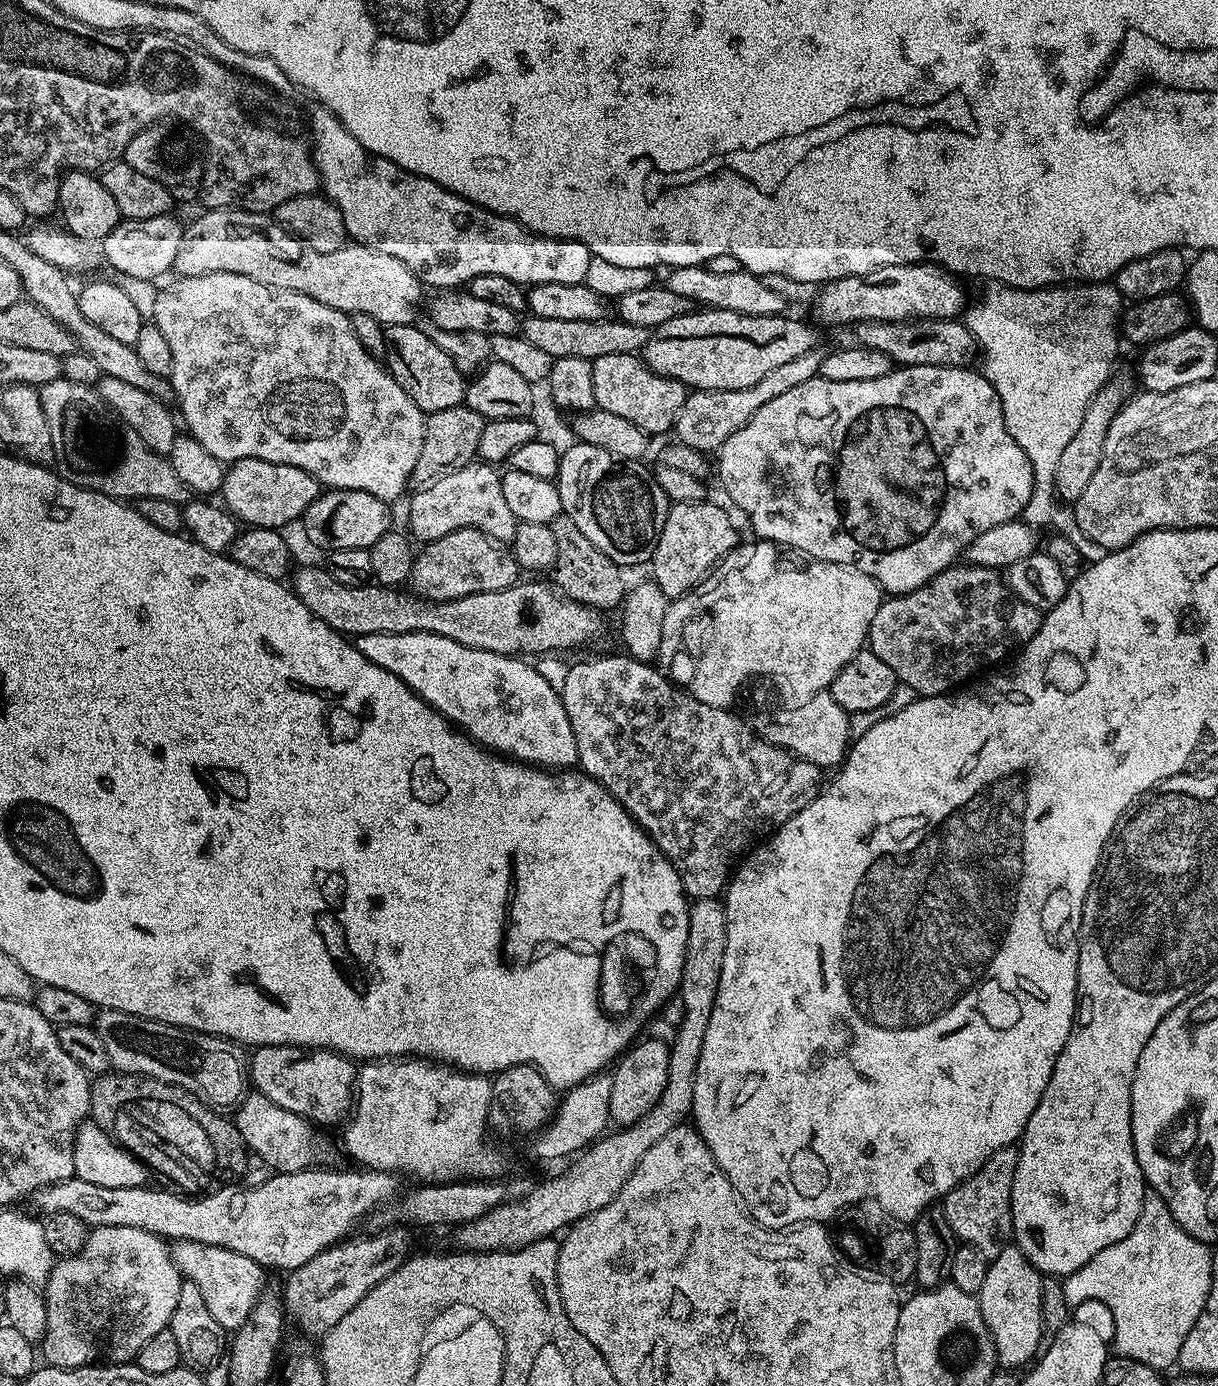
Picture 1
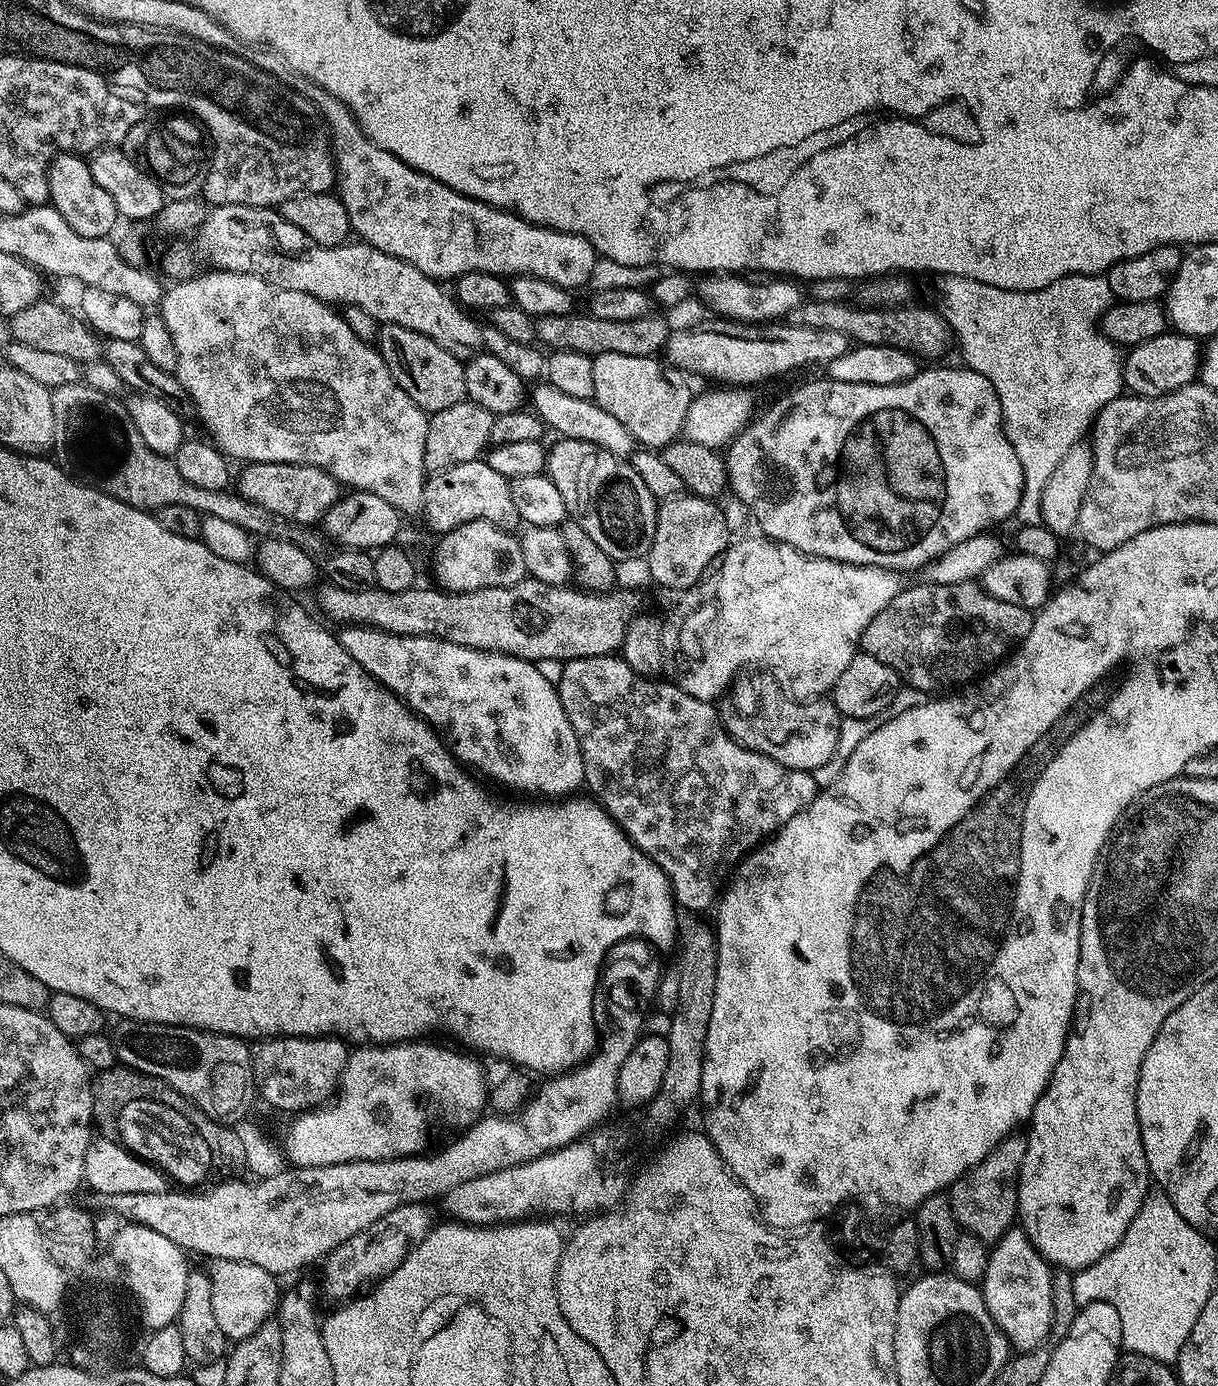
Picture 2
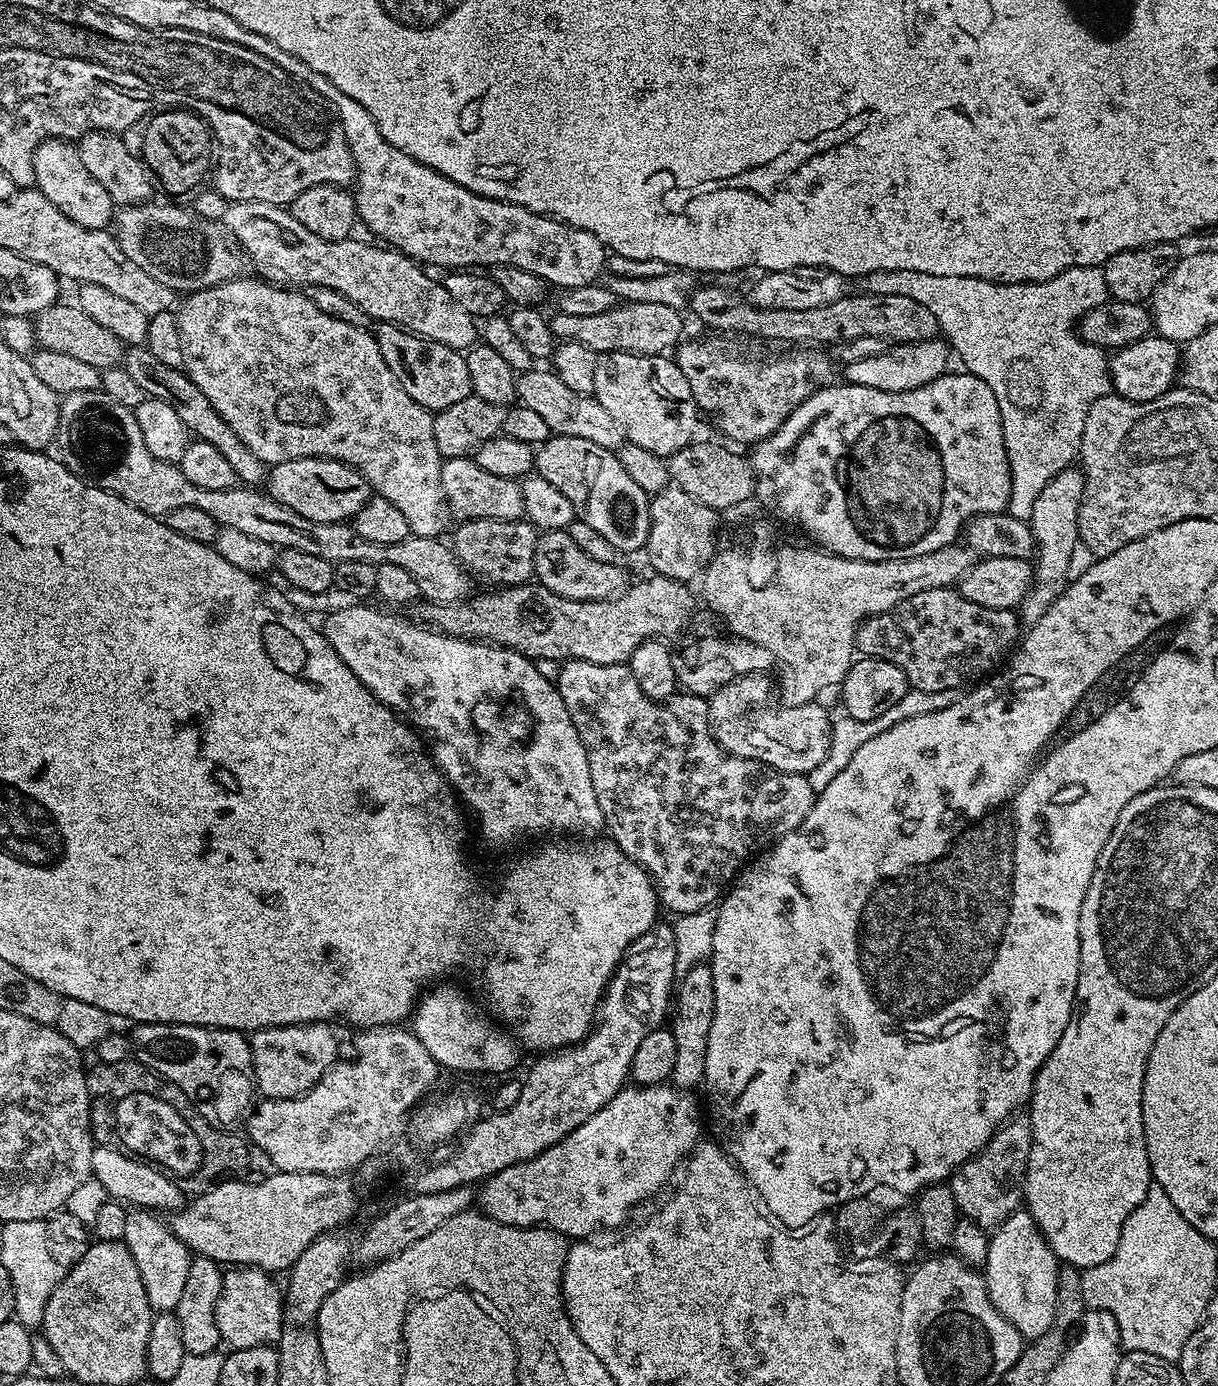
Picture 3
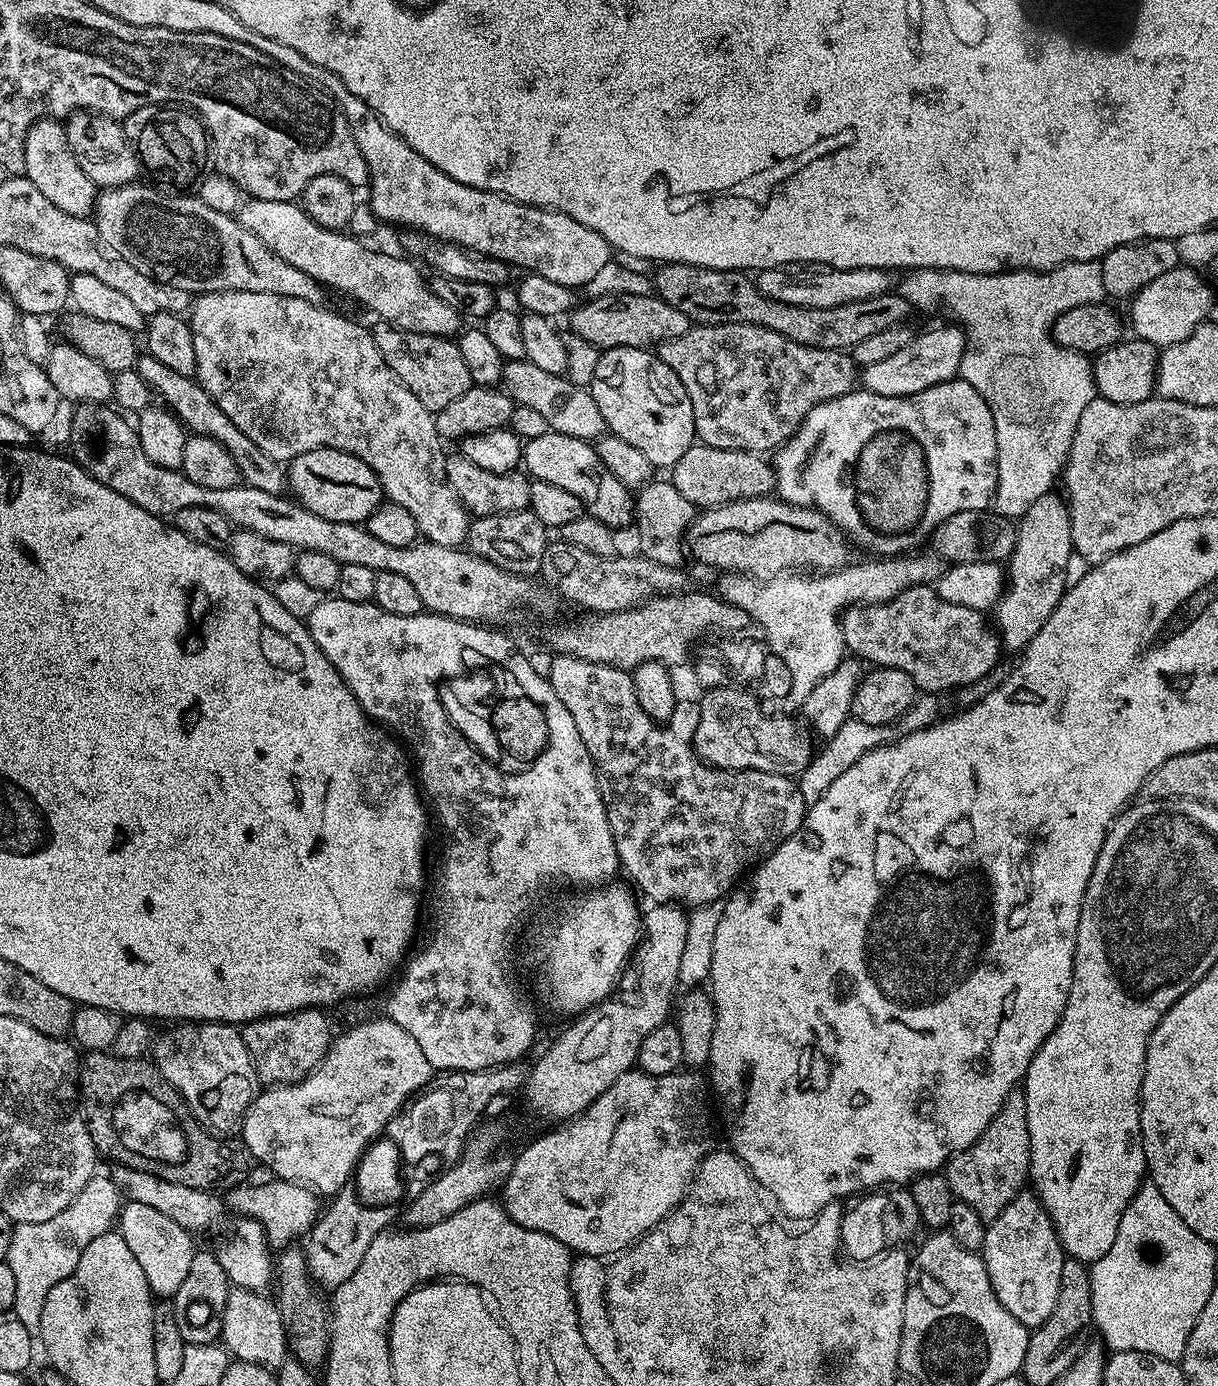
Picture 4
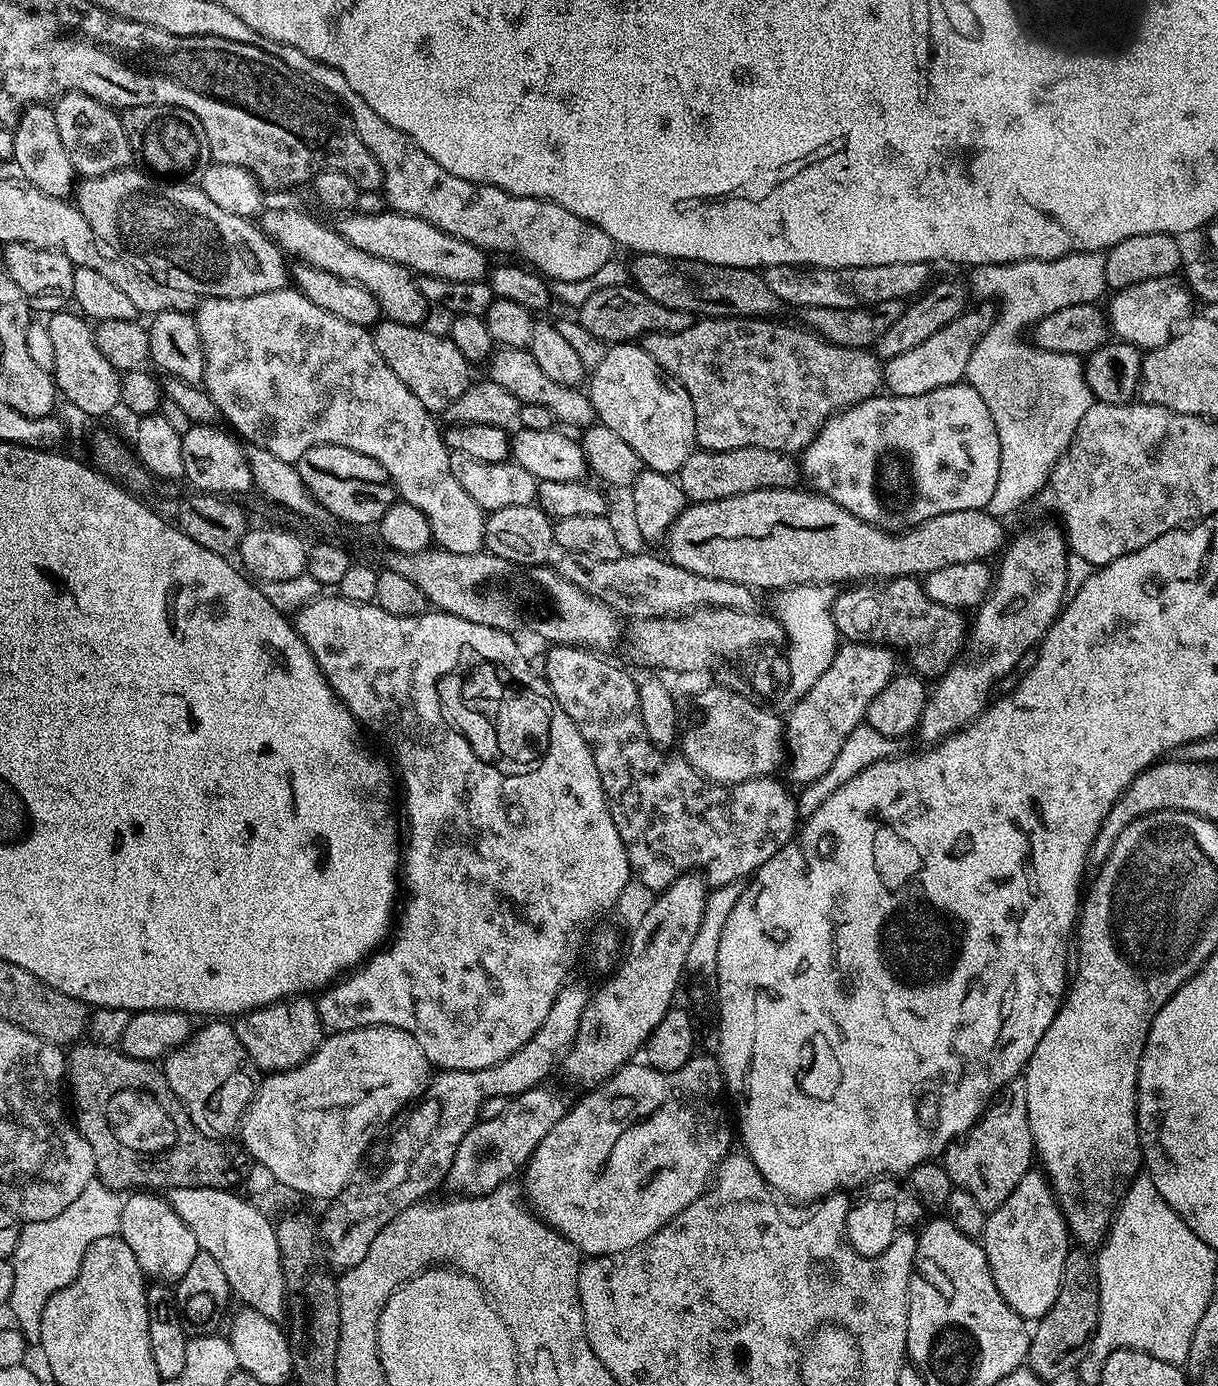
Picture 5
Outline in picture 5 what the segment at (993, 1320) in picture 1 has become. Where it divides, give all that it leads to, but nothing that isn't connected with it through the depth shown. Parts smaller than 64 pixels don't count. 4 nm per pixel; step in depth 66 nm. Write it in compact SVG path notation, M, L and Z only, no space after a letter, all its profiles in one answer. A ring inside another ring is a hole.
M1029 1170L1022 1182L1014 1186L1010 1198L1006 1198L1002 1206L989 1211L982 1243L990 1262L994 1286L998 1286L998 1294L1006 1298L1010 1310L1017 1312L1025 1322L1035 1322L1045 1316L1050 1306L1054 1306L1054 1298L1058 1298L1058 1290L1062 1286L1063 1263L1070 1249L1070 1233L1064 1213L1060 1211L1058 1197L1043 1171Z

